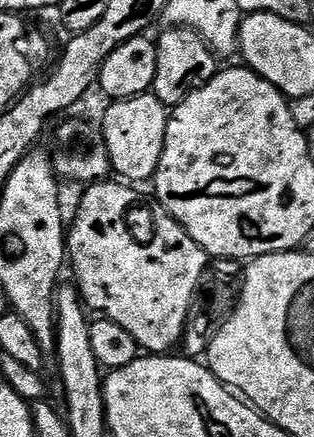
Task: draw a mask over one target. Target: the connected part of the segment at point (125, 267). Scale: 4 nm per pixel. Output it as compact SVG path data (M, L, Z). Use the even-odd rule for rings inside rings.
M98 182L96 184L88 185L88 187L84 189L85 197L82 198L81 205L79 205L77 208L77 217L75 217L74 220L72 217L71 223L68 225L68 228L67 228L67 256L68 256L68 259L71 261L71 268L73 264L74 274L77 275L77 280L75 279L76 287L79 289L81 293L82 301L84 301L84 303L88 305L88 307L92 309L92 311L94 308L94 310L97 311L97 314L100 314L102 317L104 317L104 319L114 320L115 322L119 322L119 326L123 326L123 330L127 330L127 334L131 334L131 338L135 338L135 342L137 343L138 349L144 350L146 353L149 353L149 354L172 353L174 349L176 349L173 347L175 347L176 344L178 347L178 345L182 343L182 340L185 334L185 325L189 323L189 317L195 307L195 301L198 299L199 289L202 287L205 274L207 271L207 254L202 248L199 247L199 245L196 242L194 242L193 239L191 239L191 237L189 236L189 233L181 229L181 224L179 223L179 221L176 220L175 218L171 218L169 216L169 211L167 211L159 203L159 201L156 198L154 198L152 195L144 196L143 193L136 192L136 190L133 189L136 187L130 186L128 183L125 183L125 182L116 182L117 184L109 184L109 183L110 182Z

